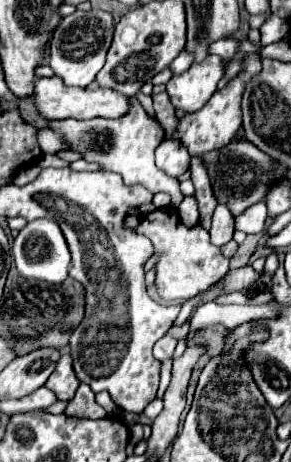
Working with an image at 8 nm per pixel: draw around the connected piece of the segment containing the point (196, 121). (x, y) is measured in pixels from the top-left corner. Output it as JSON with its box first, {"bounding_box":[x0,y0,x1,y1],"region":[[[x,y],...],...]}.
{"bounding_box":[163,54,259,160],"region":[[[249,54],[243,60],[243,70],[231,82],[227,82],[227,86],[223,90],[215,92],[201,110],[189,112],[183,118],[179,118],[175,130],[171,134],[163,134],[163,138],[177,140],[181,146],[185,146],[189,150],[191,156],[197,156],[199,160],[203,160],[205,152],[221,150],[223,146],[227,146],[241,126],[241,106],[239,106],[239,102],[241,102],[241,96],[243,96],[243,86],[255,74],[259,74],[259,54]]]}

